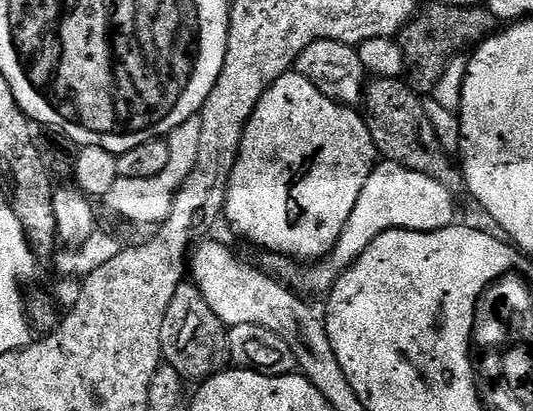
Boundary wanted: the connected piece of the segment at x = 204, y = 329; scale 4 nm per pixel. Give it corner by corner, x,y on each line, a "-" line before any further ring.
184,281
179,284
177,293
173,293
173,301
169,301
169,309
165,309
165,322
161,325
161,349
166,366
177,369
177,373
185,381
202,381
211,378
212,375
219,374
228,366
231,354
227,344
228,328
223,322
205,305
205,297
195,287
194,283

